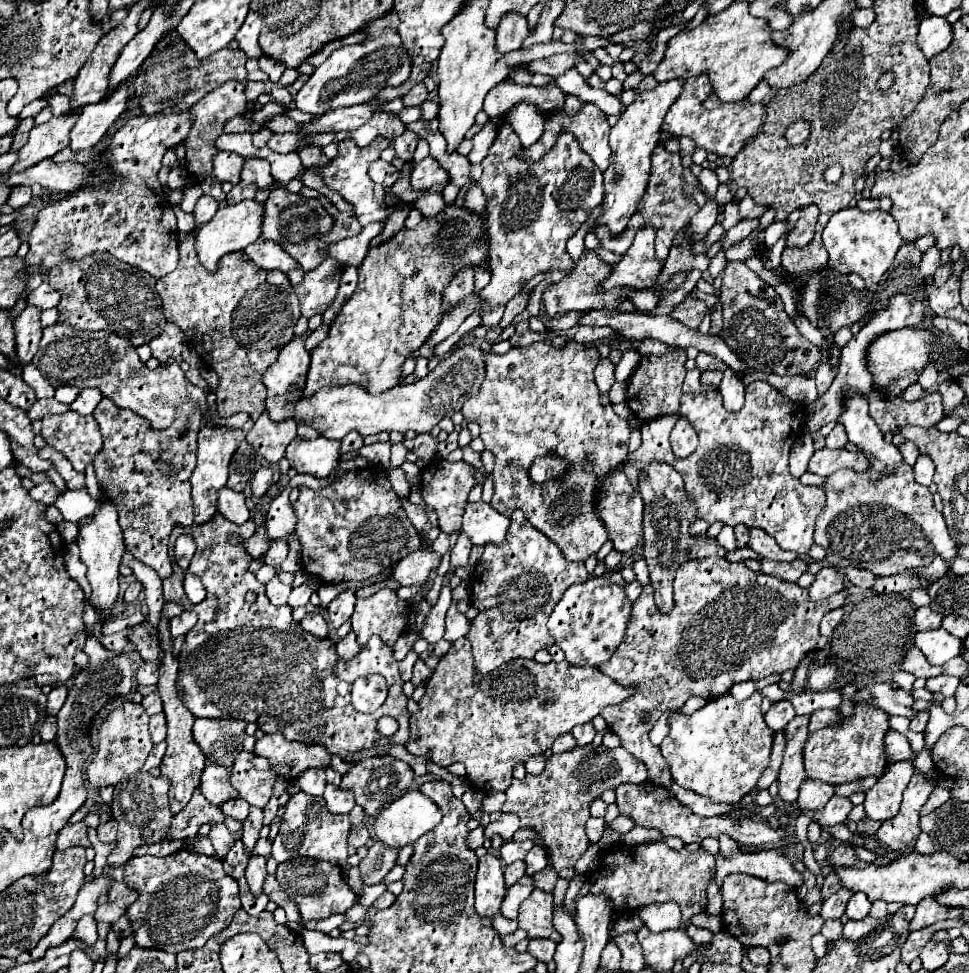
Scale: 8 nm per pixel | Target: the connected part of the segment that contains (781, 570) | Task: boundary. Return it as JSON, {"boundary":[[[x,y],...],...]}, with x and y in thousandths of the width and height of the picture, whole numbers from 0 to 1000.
{"boundary":[[[821,573],[819,578],[795,578],[795,576],[784,576],[784,588],[803,592],[813,598],[821,598],[832,586],[832,576]]]}

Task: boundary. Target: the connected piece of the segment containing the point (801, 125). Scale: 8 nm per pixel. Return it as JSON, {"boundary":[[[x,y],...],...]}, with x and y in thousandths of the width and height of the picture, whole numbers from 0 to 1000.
{"boundary":[[[830,123],[817,125],[811,134],[811,144],[815,144],[815,148],[830,148],[832,140],[836,140],[836,127],[832,127]]]}

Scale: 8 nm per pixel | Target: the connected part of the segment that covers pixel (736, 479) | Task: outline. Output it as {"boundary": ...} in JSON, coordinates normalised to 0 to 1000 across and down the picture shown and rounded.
{"boundary":[[[780,391],[770,397],[770,413],[766,421],[753,423],[745,415],[745,407],[741,401],[731,401],[724,405],[706,405],[704,409],[704,425],[720,444],[722,456],[710,471],[698,471],[691,462],[691,442],[698,436],[700,428],[681,428],[679,432],[671,432],[663,436],[663,458],[650,467],[650,473],[660,481],[667,481],[673,473],[681,473],[693,477],[706,491],[710,510],[720,520],[720,532],[729,534],[731,539],[743,534],[751,541],[768,539],[772,543],[786,543],[791,545],[807,565],[817,565],[824,571],[830,571],[836,561],[840,559],[838,549],[844,530],[850,524],[850,504],[846,499],[828,499],[824,491],[819,491],[813,483],[813,469],[815,460],[821,450],[830,444],[830,421],[813,407],[797,399],[788,391]]]}

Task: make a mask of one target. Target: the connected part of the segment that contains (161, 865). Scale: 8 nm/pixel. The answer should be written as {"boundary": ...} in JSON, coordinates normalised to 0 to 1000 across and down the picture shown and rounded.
{"boundary":[[[184,874],[175,880],[144,880],[142,884],[134,884],[130,890],[128,906],[134,913],[142,915],[142,925],[132,933],[132,941],[136,946],[136,956],[140,952],[140,972],[147,974],[163,974],[169,978],[184,980],[188,976],[208,974],[213,966],[233,954],[239,941],[248,935],[248,919],[241,902],[233,900],[229,894],[229,886],[225,882],[217,882],[211,878],[200,878],[194,874]]]}

